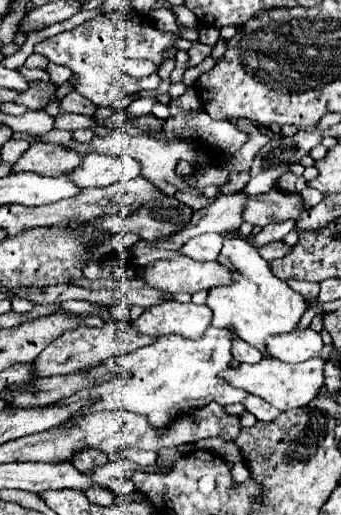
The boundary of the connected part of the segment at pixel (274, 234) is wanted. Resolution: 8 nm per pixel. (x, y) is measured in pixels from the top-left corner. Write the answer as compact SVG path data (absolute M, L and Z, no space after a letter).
M285 220L285 222L279 222L279 224L267 224L257 236L253 236L253 244L255 244L255 248L263 248L269 242L283 240L285 234L291 232L293 228L295 228L295 220Z

